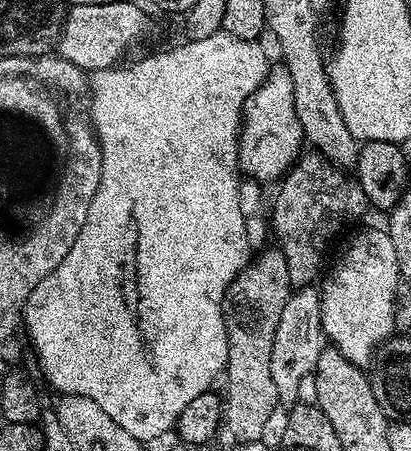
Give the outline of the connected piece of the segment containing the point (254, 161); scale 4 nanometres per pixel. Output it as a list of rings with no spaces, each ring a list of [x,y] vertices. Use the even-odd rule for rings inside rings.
[[[283,66],[270,67],[269,75],[245,99],[241,134],[237,137],[237,163],[248,179],[280,181],[302,155],[303,133],[295,110],[291,74]]]

